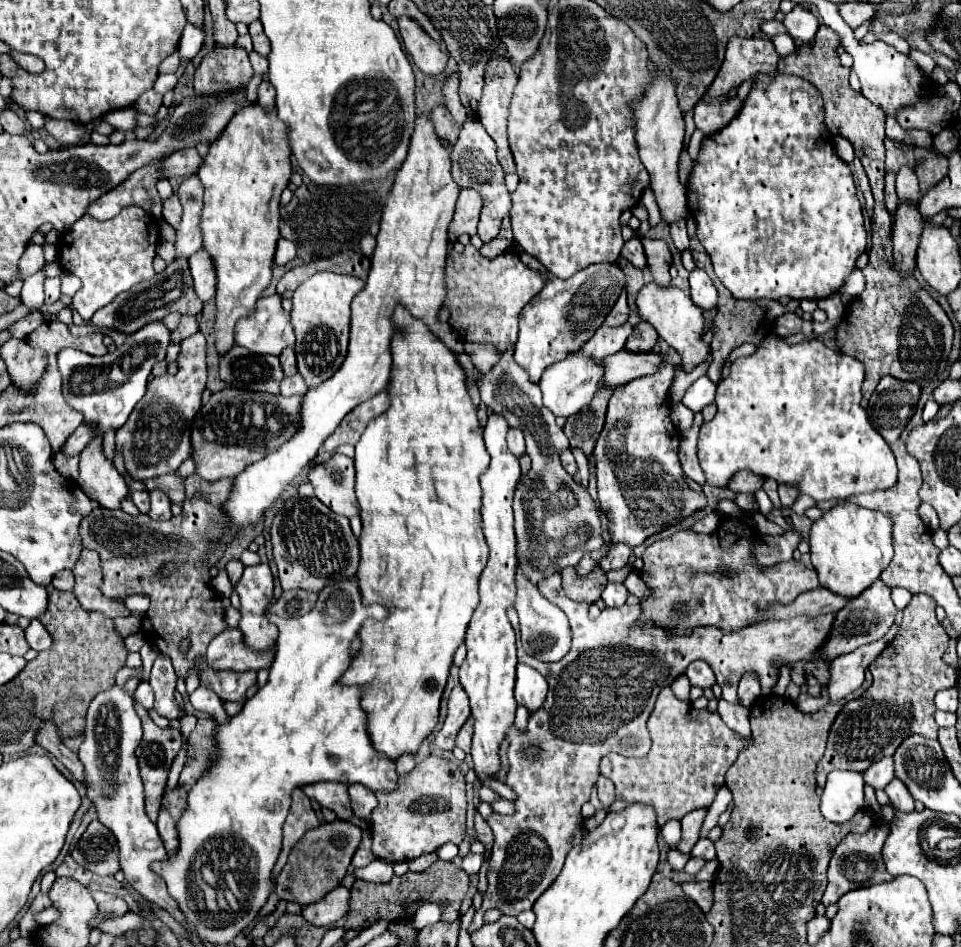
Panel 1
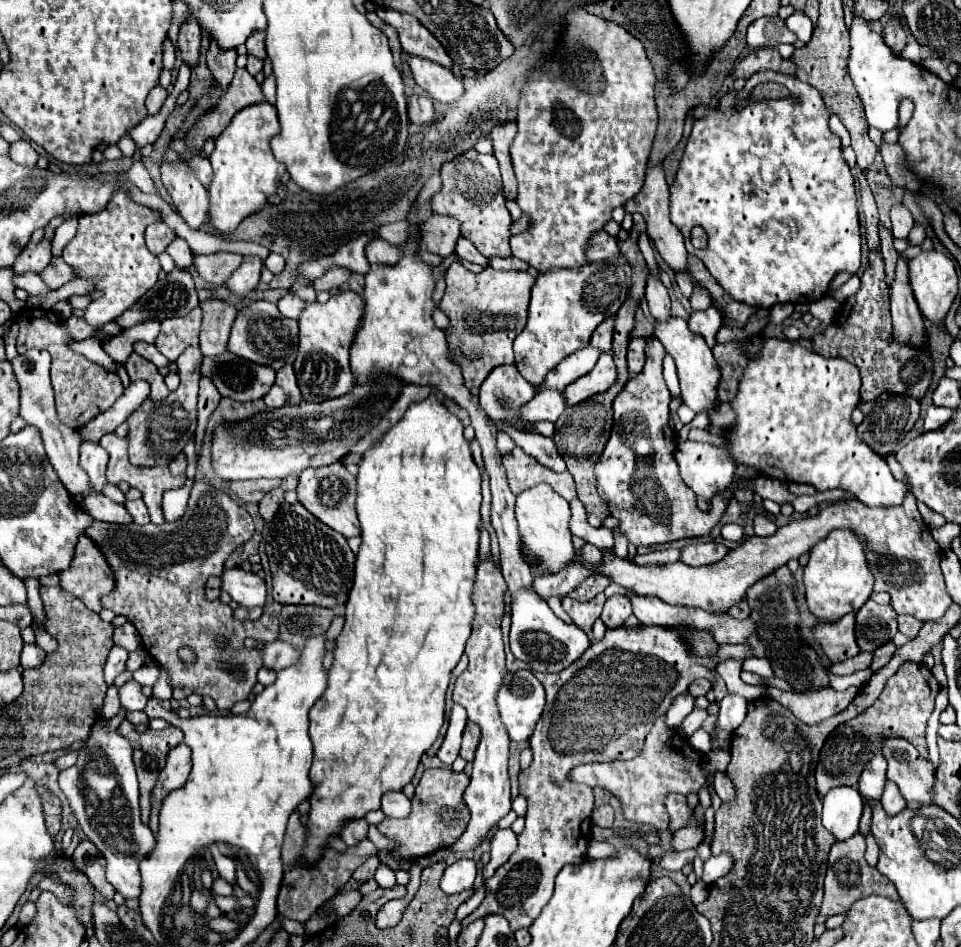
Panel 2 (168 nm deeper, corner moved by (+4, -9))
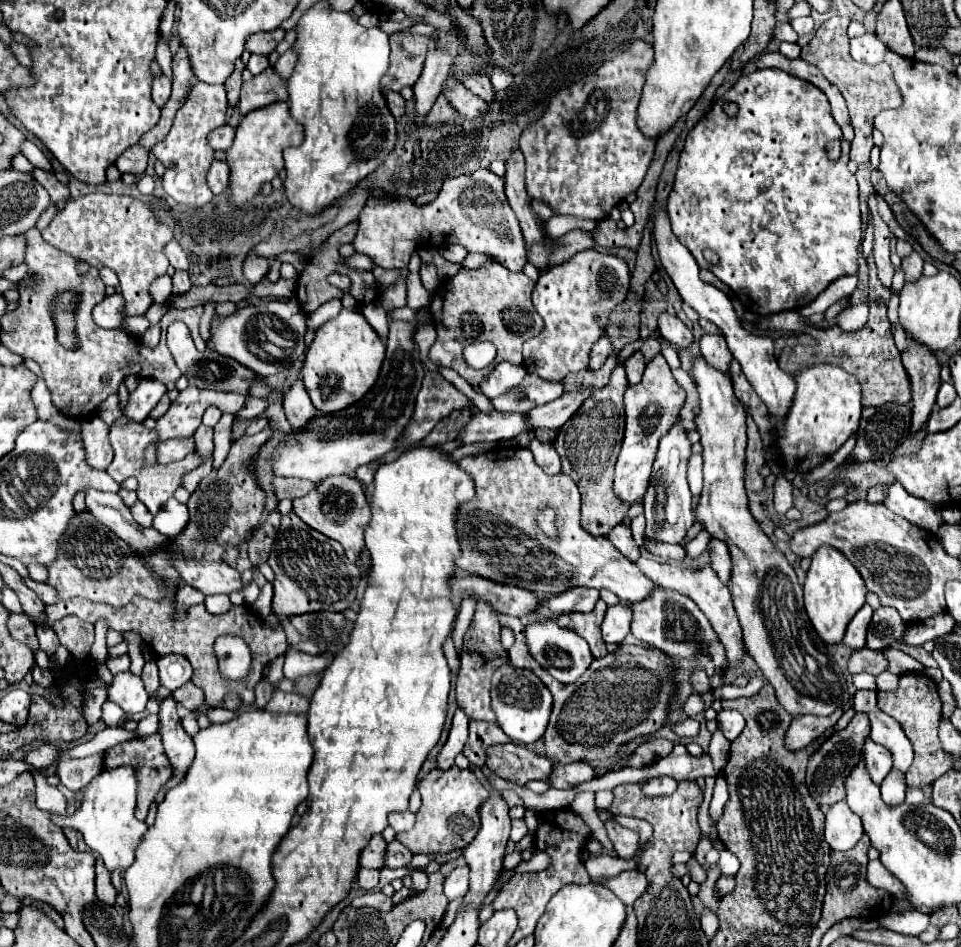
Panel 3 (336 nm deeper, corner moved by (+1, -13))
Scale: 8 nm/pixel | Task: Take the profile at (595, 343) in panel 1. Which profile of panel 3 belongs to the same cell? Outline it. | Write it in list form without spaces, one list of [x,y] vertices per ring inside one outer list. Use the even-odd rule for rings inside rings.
[[[527,373],[525,379],[509,391],[509,395],[499,395],[497,399],[489,399],[497,411],[511,413],[527,413],[537,405],[545,405],[563,395],[563,385],[555,381],[545,381],[535,373]]]

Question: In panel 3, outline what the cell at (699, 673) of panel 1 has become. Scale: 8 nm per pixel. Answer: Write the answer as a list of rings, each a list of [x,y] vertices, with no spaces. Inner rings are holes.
[[[695,669],[695,671],[693,671],[693,675],[691,675],[691,685],[693,685],[693,689],[695,689],[699,695],[703,695],[703,693],[707,693],[707,691],[711,689],[709,677],[707,677],[707,673],[705,673],[703,669]]]

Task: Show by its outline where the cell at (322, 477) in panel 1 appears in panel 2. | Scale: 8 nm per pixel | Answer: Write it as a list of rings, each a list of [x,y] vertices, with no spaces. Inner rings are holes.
[[[332,463],[328,467],[302,471],[300,483],[298,483],[298,501],[308,511],[312,511],[316,519],[320,519],[324,525],[332,527],[334,531],[342,533],[344,537],[360,535],[360,523],[358,523],[356,509],[354,509],[356,477],[350,475],[342,463]]]

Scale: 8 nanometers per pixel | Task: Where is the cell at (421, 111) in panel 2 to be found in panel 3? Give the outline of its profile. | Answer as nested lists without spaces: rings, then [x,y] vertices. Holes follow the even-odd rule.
[[[385,89],[385,99],[387,99],[387,103],[389,103],[391,115],[393,115],[395,119],[403,117],[403,113],[405,113],[405,99],[403,99],[399,93],[389,91],[389,89]]]

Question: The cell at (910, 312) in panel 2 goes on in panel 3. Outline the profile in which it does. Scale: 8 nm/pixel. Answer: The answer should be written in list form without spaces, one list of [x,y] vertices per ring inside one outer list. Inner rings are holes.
[[[909,339],[909,349],[901,355],[905,371],[911,383],[911,435],[917,435],[921,427],[927,423],[929,415],[935,409],[935,397],[939,391],[939,361],[933,351]]]

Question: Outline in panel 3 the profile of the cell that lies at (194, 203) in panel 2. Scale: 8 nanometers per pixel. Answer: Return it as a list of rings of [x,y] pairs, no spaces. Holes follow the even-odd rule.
[[[197,83],[183,107],[177,111],[173,119],[173,127],[167,133],[167,137],[161,143],[155,143],[151,153],[155,159],[159,159],[165,167],[163,175],[163,189],[169,197],[173,197],[177,203],[191,205],[191,207],[203,207],[213,199],[213,193],[207,187],[205,175],[213,163],[213,149],[207,143],[207,137],[211,131],[217,127],[225,125],[225,115],[227,115],[227,97],[225,97],[225,87],[223,85],[207,85],[207,83]]]

